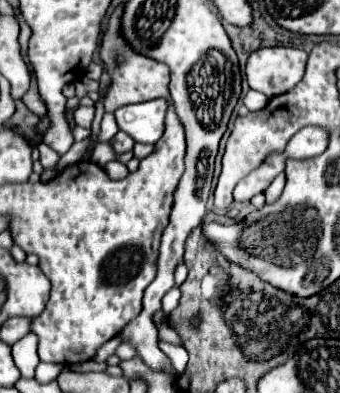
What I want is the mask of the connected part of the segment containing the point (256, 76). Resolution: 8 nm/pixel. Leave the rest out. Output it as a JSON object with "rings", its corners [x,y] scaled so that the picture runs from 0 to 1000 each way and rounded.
{"rings":[[[776,120],[747,130],[724,160],[729,216],[788,252],[847,237],[894,191],[906,140],[859,120]]]}

